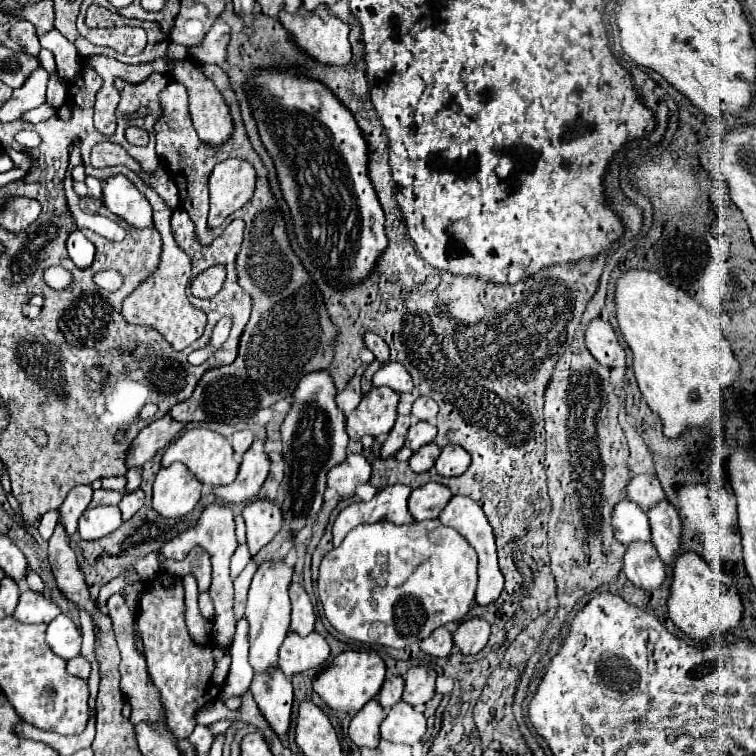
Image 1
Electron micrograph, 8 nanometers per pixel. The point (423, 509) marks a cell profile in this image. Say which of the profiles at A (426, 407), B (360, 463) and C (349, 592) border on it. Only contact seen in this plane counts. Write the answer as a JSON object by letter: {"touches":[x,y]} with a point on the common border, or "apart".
{"A":"apart","B":"apart","C":{"touches":[425,519]}}

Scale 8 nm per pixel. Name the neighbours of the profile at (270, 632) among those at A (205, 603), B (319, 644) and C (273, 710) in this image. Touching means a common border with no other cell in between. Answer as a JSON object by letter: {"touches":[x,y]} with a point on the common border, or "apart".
{"A":"apart","B":{"touches":[278,649]},"C":{"touches":[265,673]}}

